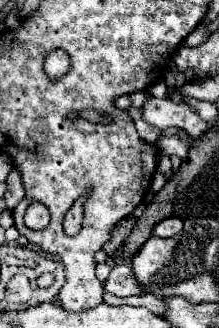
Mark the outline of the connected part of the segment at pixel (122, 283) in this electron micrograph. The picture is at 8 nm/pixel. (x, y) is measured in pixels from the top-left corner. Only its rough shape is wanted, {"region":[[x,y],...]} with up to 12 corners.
{"region":[[117,264],[105,290],[115,296],[143,294],[131,264]]}

